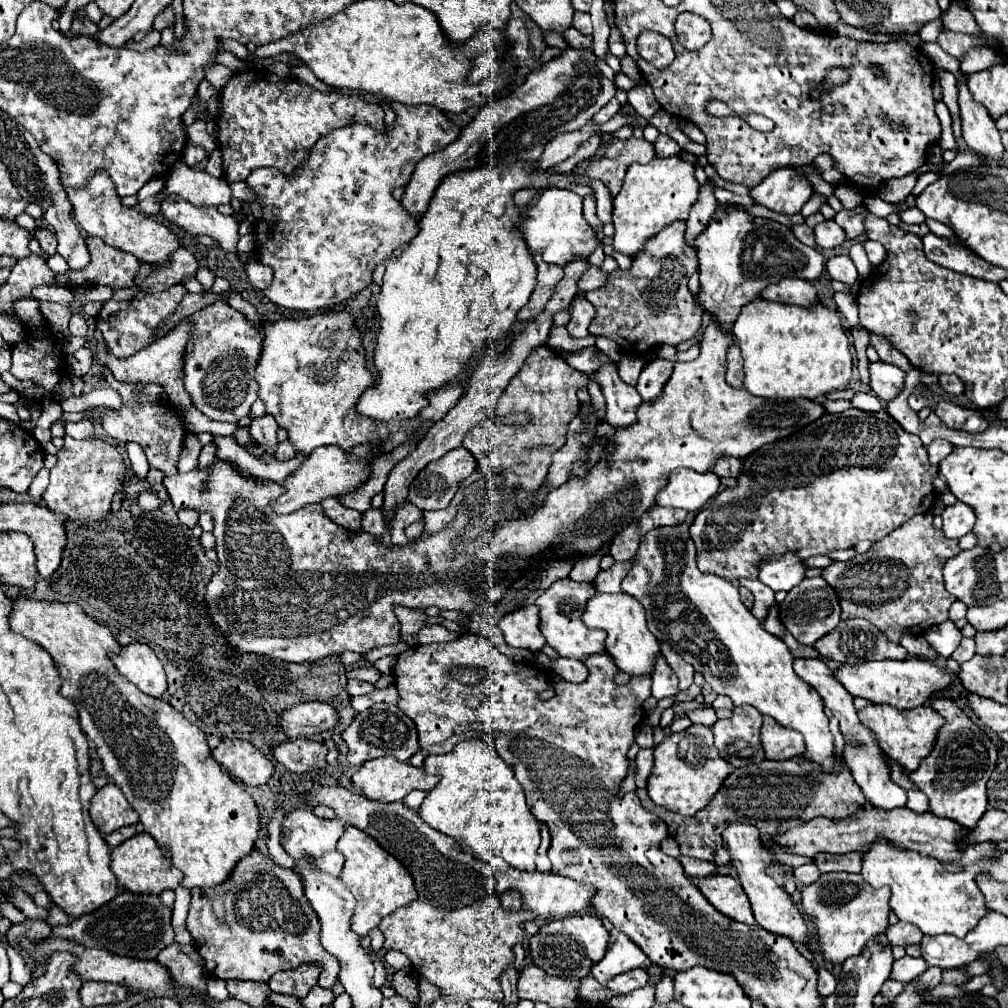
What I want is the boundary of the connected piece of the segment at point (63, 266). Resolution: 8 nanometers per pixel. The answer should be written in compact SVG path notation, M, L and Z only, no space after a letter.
M55 253L53 257L49 257L49 259L47 259L47 265L49 265L57 275L63 275L63 273L69 271L69 265L63 261L63 257L61 257L59 253Z

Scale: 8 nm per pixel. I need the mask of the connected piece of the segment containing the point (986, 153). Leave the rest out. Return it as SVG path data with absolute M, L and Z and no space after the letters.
M965 83L959 85L959 109L961 109L961 127L965 143L981 157L993 161L1001 159L1003 145L995 121L991 121L989 113L983 111L981 105L973 101Z

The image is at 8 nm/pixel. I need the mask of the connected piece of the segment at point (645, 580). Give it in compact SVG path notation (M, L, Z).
M663 527L647 533L621 589L645 607L649 631L657 641L675 649L679 657L705 677L717 695L731 697L735 707L753 705L761 715L769 715L779 725L799 731L805 739L803 757L807 761L819 765L825 773L843 771L845 759L835 755L823 699L795 673L787 645L767 633L741 603L737 585L715 575L703 575L697 569L695 545L687 531Z

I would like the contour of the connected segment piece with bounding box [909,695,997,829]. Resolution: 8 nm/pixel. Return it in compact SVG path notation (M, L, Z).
M935 695L929 705L941 713L945 725L937 731L933 751L921 759L917 771L909 773L909 779L929 797L929 811L937 817L951 817L969 829L975 829L981 815L987 811L985 783L997 765L997 745L991 737L959 707L957 699Z

